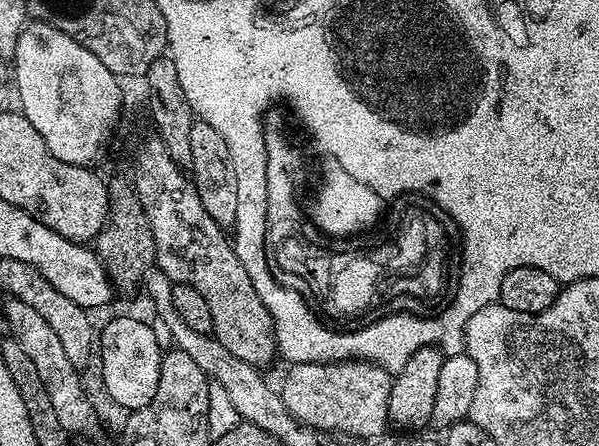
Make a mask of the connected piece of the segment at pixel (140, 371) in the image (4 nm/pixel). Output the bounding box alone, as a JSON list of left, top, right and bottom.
[100,317,164,411]

